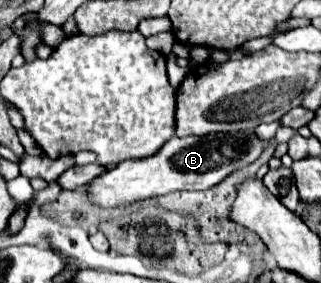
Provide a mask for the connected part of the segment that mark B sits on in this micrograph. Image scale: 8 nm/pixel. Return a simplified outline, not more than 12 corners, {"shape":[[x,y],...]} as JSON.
{"shape":[[254,129],[172,137],[96,177],[88,197],[118,207],[204,191],[254,163]]}

